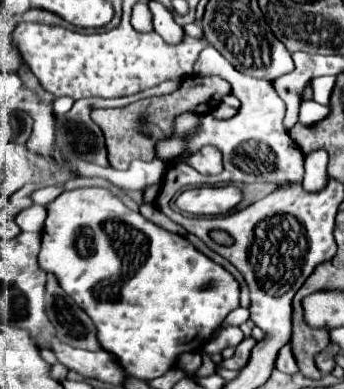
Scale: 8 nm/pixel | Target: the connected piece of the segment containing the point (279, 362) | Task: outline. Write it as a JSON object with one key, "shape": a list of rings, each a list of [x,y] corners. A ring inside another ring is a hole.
{"shape":[[[290,345],[280,349],[278,359],[276,359],[276,369],[284,371],[284,373],[298,373],[298,365],[296,365],[296,359],[294,359],[294,353],[292,353]]]}

